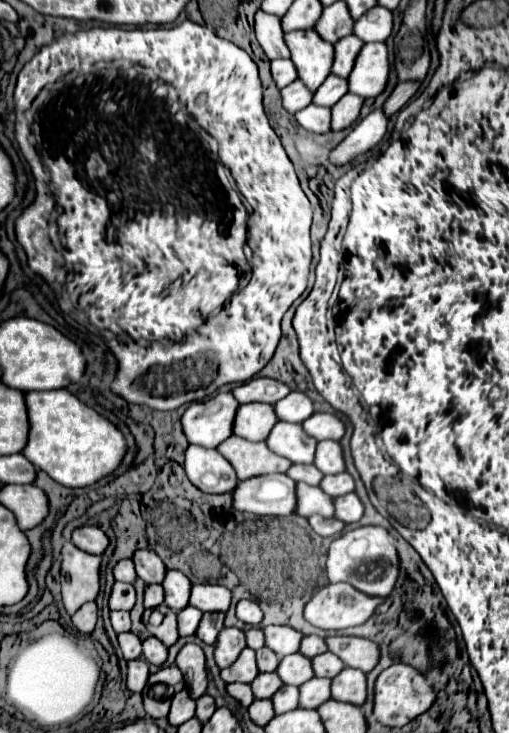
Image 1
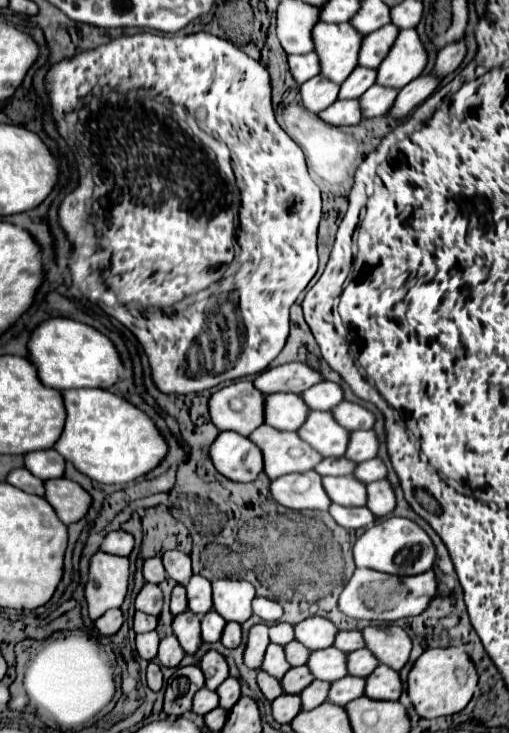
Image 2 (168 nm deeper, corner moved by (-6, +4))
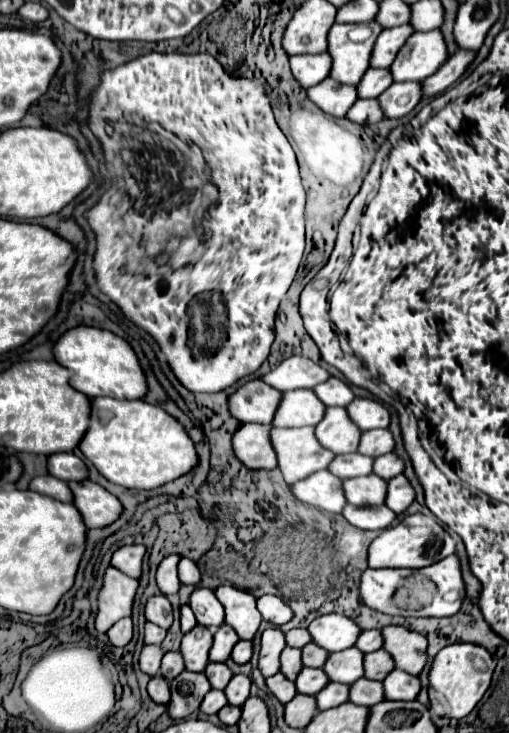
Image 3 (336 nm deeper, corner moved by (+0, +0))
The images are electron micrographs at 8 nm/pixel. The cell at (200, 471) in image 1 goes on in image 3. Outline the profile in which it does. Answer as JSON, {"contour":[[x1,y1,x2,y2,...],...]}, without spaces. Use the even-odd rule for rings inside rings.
{"contour":[[244,424,234,434,234,452,248,468,276,468,274,446,270,444,272,424]]}

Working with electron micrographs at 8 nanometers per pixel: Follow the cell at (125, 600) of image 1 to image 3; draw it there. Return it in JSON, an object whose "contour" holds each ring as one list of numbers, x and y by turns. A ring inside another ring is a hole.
{"contour":[[152,596,146,604,146,620,154,622,156,626,168,630,174,622,174,614,172,614,172,606,166,600,166,596]]}

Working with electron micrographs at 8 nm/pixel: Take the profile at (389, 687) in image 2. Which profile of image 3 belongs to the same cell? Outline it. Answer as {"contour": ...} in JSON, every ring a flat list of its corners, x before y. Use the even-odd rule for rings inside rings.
{"contour":[[392,670,384,680,384,692,388,700,414,700,420,692,422,684,418,676,412,676,402,670]]}

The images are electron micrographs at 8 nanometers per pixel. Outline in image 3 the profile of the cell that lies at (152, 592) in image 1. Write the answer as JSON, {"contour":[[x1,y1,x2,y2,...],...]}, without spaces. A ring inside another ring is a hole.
{"contour":[[182,606,182,610,180,610,180,624,182,624,182,632,184,632,184,634,190,632,190,630,198,624,194,612,192,612,188,606]]}

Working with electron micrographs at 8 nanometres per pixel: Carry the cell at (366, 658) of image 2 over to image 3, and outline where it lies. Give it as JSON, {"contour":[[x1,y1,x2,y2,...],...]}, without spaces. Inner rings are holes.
{"contour":[[376,650,364,656,364,676,368,680,384,680,394,670,394,660,386,650]]}

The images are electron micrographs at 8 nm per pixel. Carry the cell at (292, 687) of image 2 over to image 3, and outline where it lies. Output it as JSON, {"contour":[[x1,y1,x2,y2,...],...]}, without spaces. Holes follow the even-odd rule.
{"contour":[[304,668,296,678,296,688,302,694,316,694,328,684,328,676,322,668]]}

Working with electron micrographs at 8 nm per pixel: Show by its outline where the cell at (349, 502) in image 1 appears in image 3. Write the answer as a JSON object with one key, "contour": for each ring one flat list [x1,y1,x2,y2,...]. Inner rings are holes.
{"contour":[[404,474,390,480,388,496,386,496,386,506,388,508,402,514,414,502,414,498,416,498,416,490,410,486,410,482]]}

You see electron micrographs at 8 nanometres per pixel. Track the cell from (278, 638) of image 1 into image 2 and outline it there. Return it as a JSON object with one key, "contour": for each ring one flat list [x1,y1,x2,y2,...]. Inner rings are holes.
{"contour":[[312,616,294,624,294,640,308,646,310,650,322,650,332,646,338,628,320,616]]}

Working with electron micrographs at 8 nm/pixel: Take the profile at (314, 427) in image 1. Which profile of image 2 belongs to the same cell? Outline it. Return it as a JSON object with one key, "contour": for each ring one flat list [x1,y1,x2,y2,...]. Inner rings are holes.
{"contour":[[340,402,334,410,334,420,346,430,370,430,374,426,374,414,354,402]]}

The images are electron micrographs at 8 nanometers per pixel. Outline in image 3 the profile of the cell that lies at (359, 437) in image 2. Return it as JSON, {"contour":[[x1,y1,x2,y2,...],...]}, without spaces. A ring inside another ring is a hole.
{"contour":[[368,430,362,434,358,452,376,458,376,456,392,452,394,446,396,446,396,440,390,430]]}

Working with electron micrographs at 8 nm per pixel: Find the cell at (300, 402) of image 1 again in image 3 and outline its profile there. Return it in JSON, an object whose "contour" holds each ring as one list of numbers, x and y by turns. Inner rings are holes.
{"contour":[[328,378,324,384,318,384,314,392,326,406,348,406,354,400,352,388,338,378]]}

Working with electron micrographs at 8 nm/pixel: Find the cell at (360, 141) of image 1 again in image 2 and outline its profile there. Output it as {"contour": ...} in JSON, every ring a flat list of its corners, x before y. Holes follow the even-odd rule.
{"contour":[[418,76,416,80,412,80,410,84,406,84,398,96,396,96,396,104,392,104,392,112,388,112,386,116,394,118,394,120,402,120,410,114,410,110,414,110,418,104,422,104,436,88,438,88,440,80,436,80,434,76]]}

